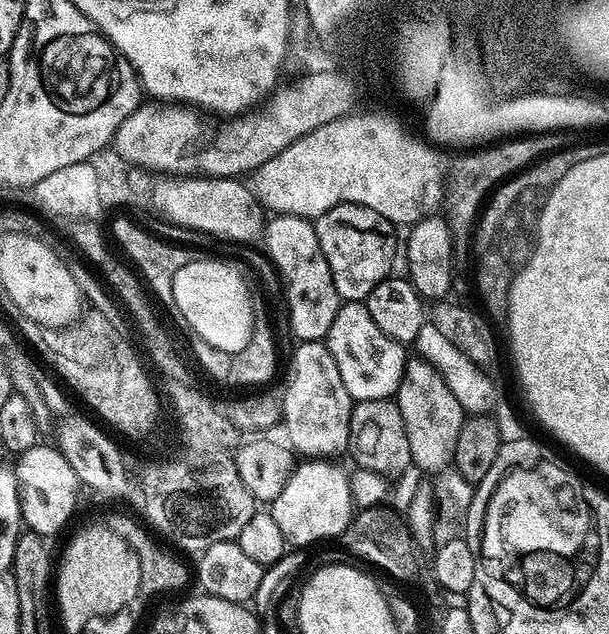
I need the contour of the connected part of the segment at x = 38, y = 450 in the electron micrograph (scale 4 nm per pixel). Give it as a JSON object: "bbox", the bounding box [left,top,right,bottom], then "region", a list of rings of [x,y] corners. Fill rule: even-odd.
{"bbox":[16,443,79,539],"region":[[[38,443],[16,458],[17,497],[21,500],[21,520],[26,530],[52,539],[73,517],[79,482],[71,463],[63,459],[56,444]]]}

